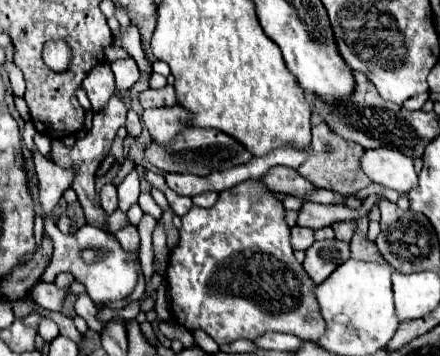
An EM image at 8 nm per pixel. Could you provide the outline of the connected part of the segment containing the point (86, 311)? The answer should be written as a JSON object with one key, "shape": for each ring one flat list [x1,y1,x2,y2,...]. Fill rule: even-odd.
{"shape":[[81,294,81,296,77,298,77,302,75,302,75,312,77,312,77,316,81,316,81,318,87,322,89,328,101,332,103,324,97,322,97,318,95,318,95,316,97,316,97,306,91,302,91,298,87,298,87,294]]}

